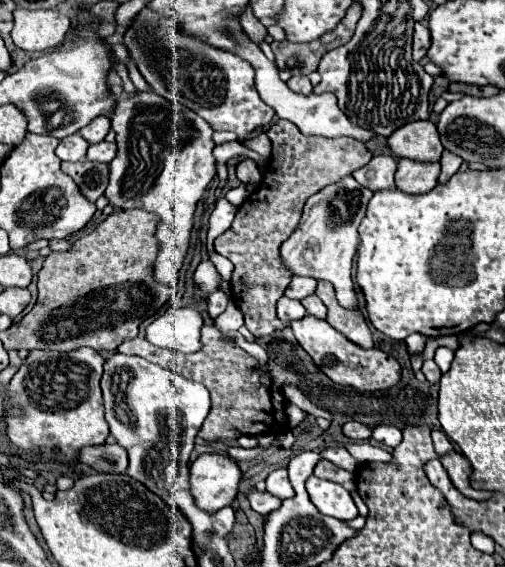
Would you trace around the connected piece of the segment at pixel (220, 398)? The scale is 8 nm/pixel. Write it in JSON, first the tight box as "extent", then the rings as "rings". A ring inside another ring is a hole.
{"extent":[117,326,307,442],"rings":[[[211,326],[203,328],[201,342],[203,342],[203,348],[199,352],[177,354],[171,350],[151,346],[151,342],[137,336],[133,340],[125,340],[117,348],[117,352],[129,354],[129,356],[141,356],[153,364],[169,368],[171,372],[177,372],[187,380],[201,382],[209,390],[211,402],[213,402],[213,408],[197,434],[207,442],[237,440],[239,436],[263,436],[263,434],[277,436],[285,430],[291,430],[289,418],[285,414],[287,402],[283,396],[283,386],[293,384],[299,390],[303,390],[303,394],[307,396],[307,384],[299,378],[299,372],[291,368],[283,368],[271,358],[267,362],[267,370],[261,370],[261,364],[257,358],[249,356],[239,346],[225,342],[225,338],[217,330],[211,330]]]}

